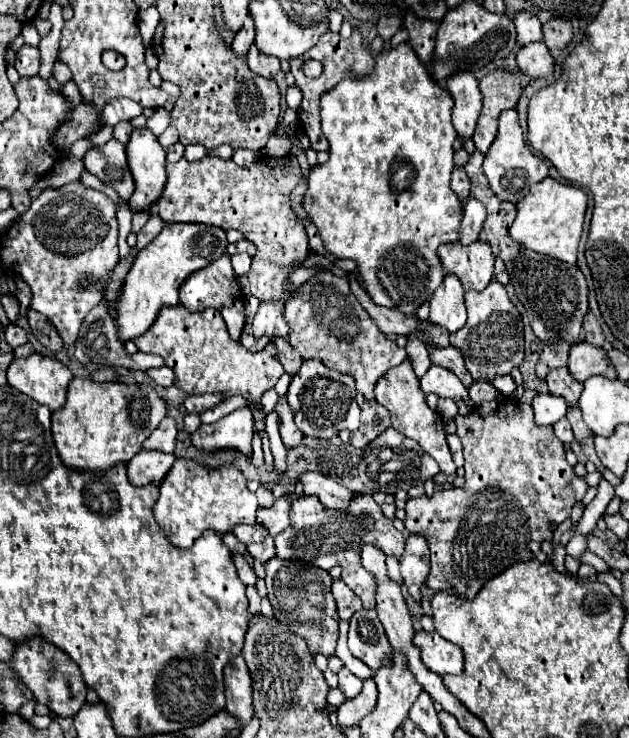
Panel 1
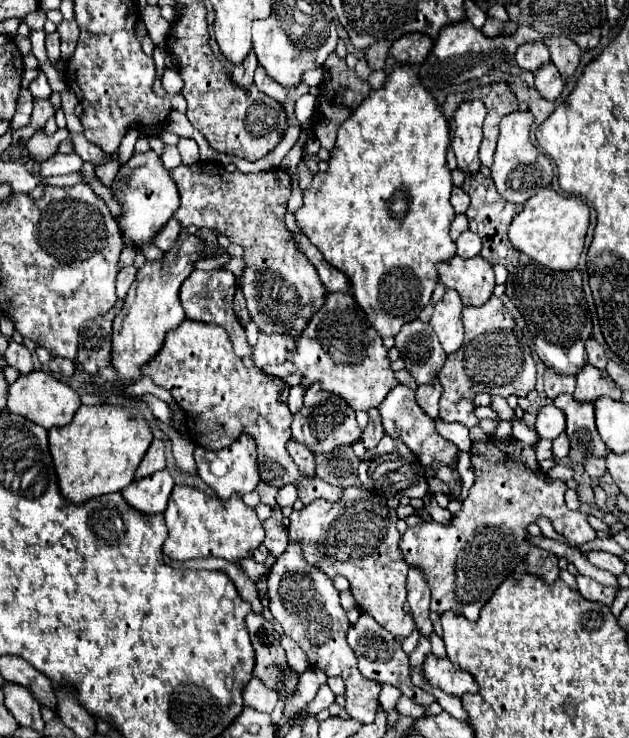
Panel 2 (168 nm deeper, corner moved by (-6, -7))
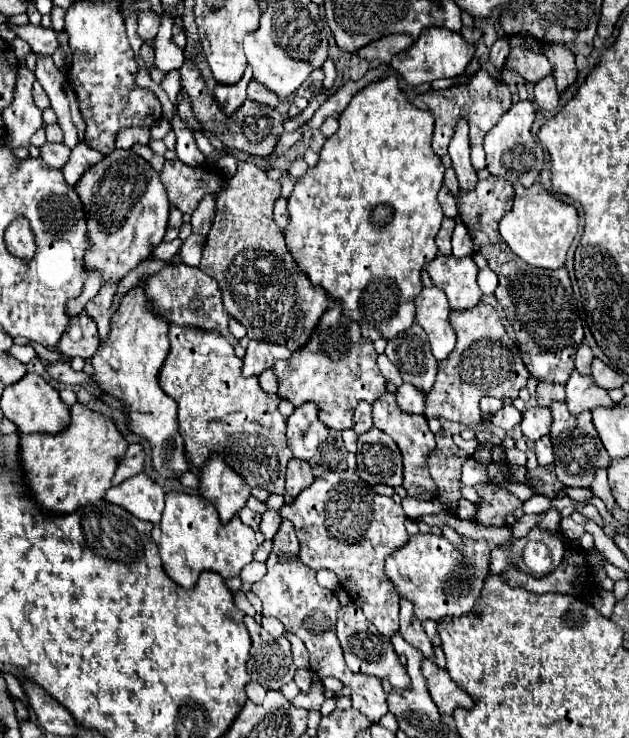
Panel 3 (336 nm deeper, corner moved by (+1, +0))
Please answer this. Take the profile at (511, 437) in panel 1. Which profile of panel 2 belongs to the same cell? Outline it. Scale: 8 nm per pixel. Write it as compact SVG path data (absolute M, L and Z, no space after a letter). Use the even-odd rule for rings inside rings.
M515 438L505 440L487 440L487 442L473 442L469 450L473 468L475 468L475 482L463 500L463 506L457 514L453 514L449 524L439 524L435 520L425 520L419 526L407 528L401 536L401 550L403 558L419 566L427 574L427 584L431 588L431 610L443 614L447 610L465 616L467 620L477 620L479 610L483 604L493 596L497 586L517 570L523 570L523 562L527 554L535 548L529 542L527 526L537 522L537 518L545 516L551 520L557 534L567 538L573 544L587 544L595 538L595 530L587 522L587 514L581 510L569 510L565 506L565 480L555 480L539 468L535 458L535 444L525 444Z

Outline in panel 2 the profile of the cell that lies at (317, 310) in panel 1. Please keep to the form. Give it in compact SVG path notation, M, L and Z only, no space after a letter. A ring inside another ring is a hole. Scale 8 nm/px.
M343 292L325 294L325 302L311 316L289 358L303 376L301 386L307 388L311 382L321 382L323 390L341 396L353 410L367 412L379 406L389 390L399 384L391 370L391 358L383 346L383 338L369 324L367 314L353 296Z

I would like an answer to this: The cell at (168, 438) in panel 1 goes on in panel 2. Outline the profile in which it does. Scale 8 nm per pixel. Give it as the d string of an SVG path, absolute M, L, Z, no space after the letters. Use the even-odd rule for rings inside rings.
M155 438L151 442L151 448L147 450L147 456L143 458L143 464L139 464L139 472L135 472L135 478L145 478L155 474L157 470L163 470L167 466L165 460L165 444L161 438Z

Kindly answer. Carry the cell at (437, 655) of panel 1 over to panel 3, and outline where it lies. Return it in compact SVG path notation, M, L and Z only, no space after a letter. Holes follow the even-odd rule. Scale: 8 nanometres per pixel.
M424 659L422 673L424 673L424 679L428 681L430 697L436 703L436 707L440 709L440 715L452 715L454 709L472 709L472 705L474 705L472 697L468 697L468 693L464 693L446 675L448 671L442 671L436 667L434 661Z

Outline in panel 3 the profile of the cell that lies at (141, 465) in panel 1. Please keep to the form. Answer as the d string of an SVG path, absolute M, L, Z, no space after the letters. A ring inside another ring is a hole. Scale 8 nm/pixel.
M144 473L122 481L116 487L110 487L104 495L104 501L118 505L132 513L138 519L158 523L164 511L164 491Z

